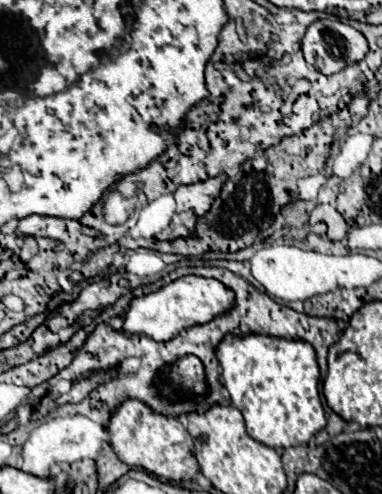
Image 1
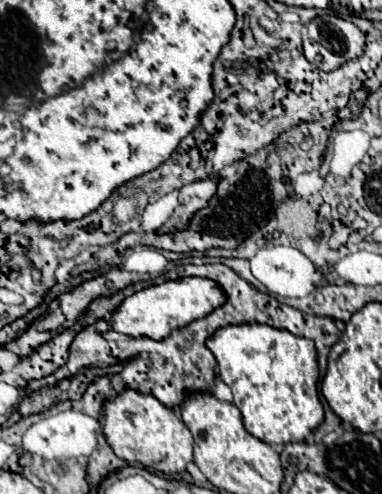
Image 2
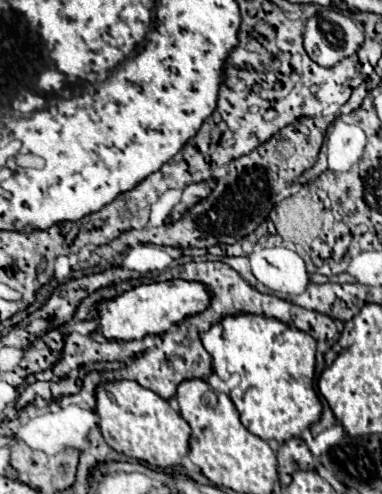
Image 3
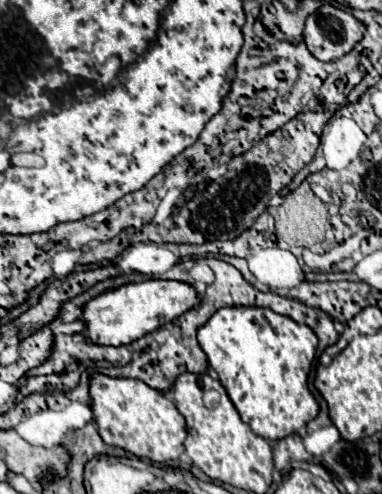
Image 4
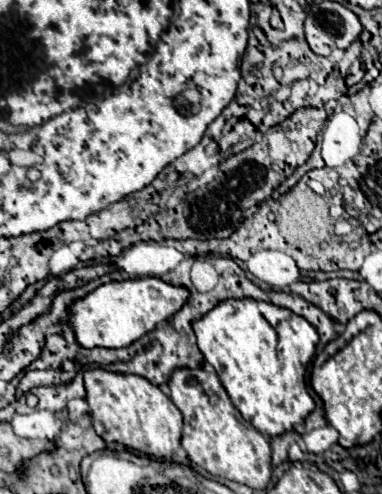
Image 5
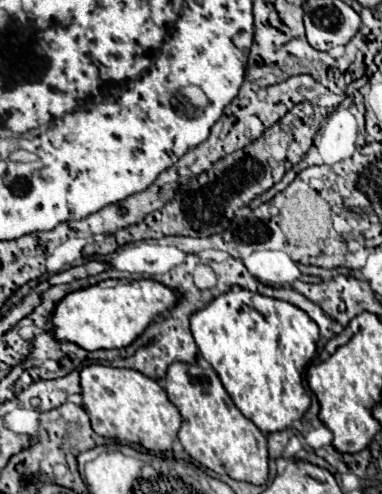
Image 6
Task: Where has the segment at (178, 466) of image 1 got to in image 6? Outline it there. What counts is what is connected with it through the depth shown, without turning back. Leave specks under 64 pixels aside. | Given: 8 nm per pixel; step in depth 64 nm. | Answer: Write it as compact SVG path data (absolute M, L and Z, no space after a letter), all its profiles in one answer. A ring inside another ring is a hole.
M92 364L80 372L80 384L84 408L96 434L142 446L148 452L172 450L182 418L178 408L168 400L166 392L156 380L136 370Z

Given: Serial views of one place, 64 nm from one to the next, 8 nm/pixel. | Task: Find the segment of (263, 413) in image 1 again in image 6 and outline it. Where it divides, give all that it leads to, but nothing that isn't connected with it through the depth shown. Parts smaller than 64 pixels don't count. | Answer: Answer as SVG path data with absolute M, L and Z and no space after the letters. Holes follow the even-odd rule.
M234 286L230 292L214 298L206 308L192 314L190 328L200 356L212 364L232 402L248 420L258 426L262 434L290 428L292 422L300 420L310 408L310 396L304 390L302 376L316 352L318 326L300 308Z

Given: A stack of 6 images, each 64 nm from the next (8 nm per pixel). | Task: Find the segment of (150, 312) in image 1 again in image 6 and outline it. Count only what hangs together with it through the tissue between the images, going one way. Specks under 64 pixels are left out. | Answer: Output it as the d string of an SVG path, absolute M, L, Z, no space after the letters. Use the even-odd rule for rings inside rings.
M104 280L86 290L72 292L58 302L52 314L54 336L58 340L74 342L84 350L124 348L132 344L156 316L162 316L172 308L172 304L176 304L176 292L164 288L158 280Z

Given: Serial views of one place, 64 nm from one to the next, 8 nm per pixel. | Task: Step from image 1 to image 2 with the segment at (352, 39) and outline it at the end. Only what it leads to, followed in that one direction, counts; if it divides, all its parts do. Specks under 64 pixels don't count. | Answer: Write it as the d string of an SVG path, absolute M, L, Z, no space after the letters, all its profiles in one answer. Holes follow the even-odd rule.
M334 14L314 18L306 26L306 32L304 56L324 72L332 72L364 54L364 34L352 22Z

